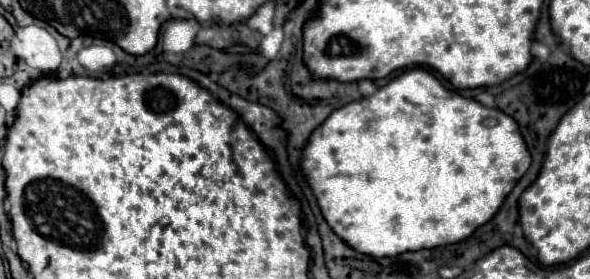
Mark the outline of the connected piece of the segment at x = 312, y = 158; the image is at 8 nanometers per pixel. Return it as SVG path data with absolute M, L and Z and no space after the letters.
M413 68L413 70L399 74L395 80L391 80L389 84L379 88L373 96L361 98L357 102L345 104L339 110L333 110L329 114L329 118L311 132L311 136L303 148L301 170L303 170L303 176L305 176L311 192L317 196L321 214L323 214L325 222L331 226L331 230L349 248L357 250L359 254L383 258L383 256L397 256L397 254L411 252L411 250L455 244L455 242L469 238L481 224L485 224L487 220L491 220L497 214L505 196L513 190L515 182L527 172L529 164L531 164L531 156L527 152L523 136L521 136L517 122L513 118L509 118L505 112L501 112L497 108L487 108L471 98L463 98L455 92L449 92L443 88L443 84L433 74L425 72L423 68Z

